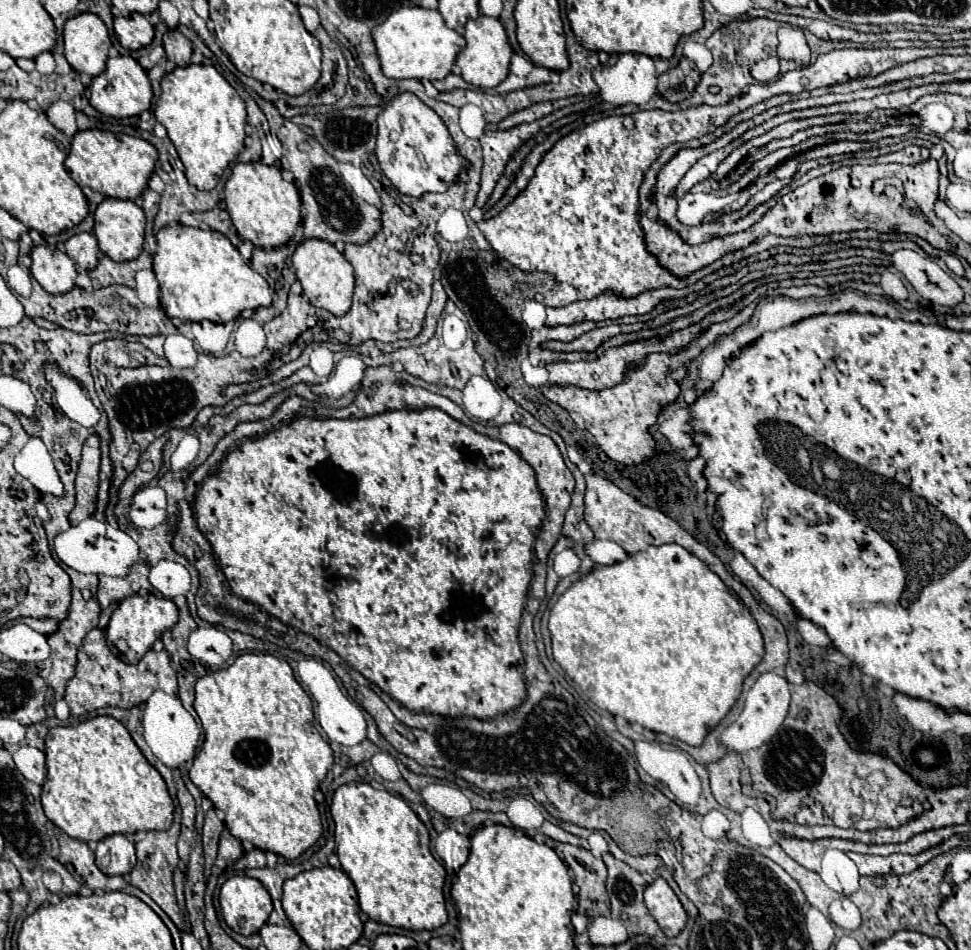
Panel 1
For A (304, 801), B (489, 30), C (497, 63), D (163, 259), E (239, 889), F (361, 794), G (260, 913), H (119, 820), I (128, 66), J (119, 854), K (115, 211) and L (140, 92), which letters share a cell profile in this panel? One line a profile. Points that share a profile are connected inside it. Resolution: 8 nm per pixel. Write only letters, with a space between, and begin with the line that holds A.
A
B C
D
E G
F
H
I L
J
K

